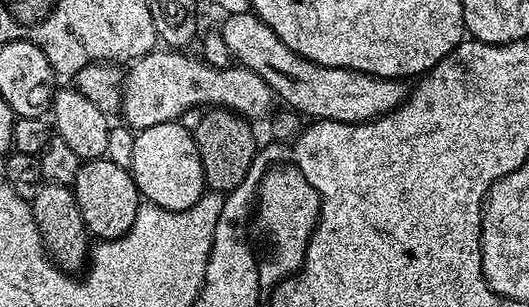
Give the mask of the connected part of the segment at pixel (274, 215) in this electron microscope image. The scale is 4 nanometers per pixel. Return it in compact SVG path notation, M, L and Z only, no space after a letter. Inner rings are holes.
M291 164L269 169L257 190L256 218L261 230L272 242L270 258L257 263L257 285L266 290L275 289L285 278L297 273L308 254L309 241L316 230L320 216L320 197L317 190L299 169Z

